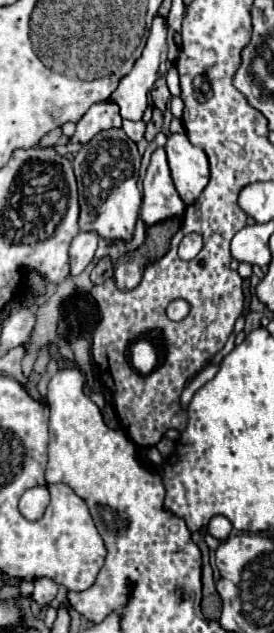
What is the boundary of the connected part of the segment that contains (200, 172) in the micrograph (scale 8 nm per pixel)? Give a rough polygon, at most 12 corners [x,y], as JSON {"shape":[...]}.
{"shape":[[185,133],[165,151],[175,189],[189,205],[209,183],[207,155]]}

